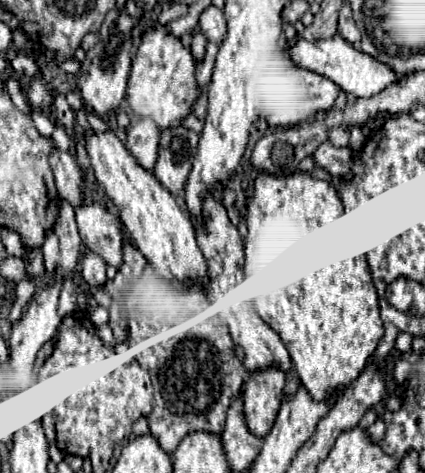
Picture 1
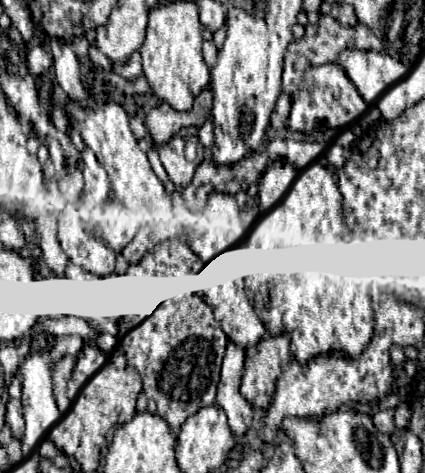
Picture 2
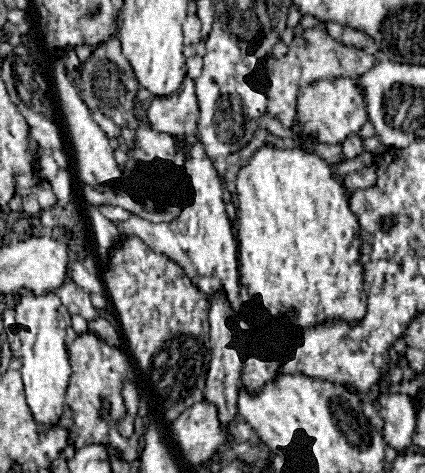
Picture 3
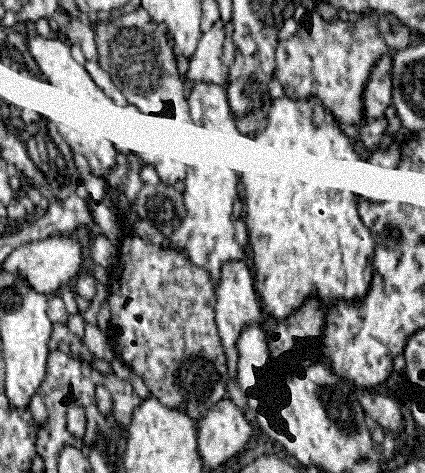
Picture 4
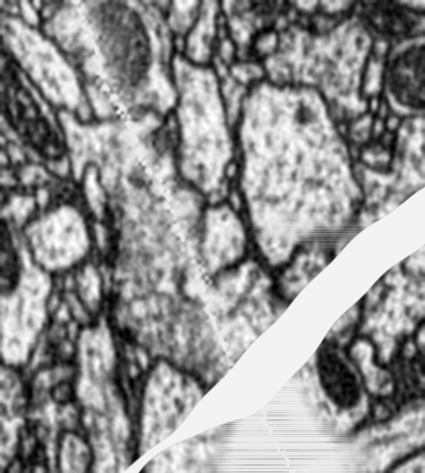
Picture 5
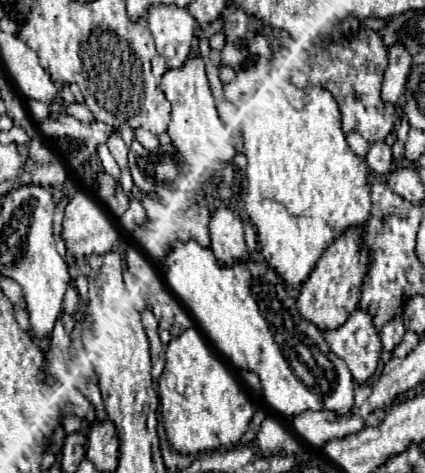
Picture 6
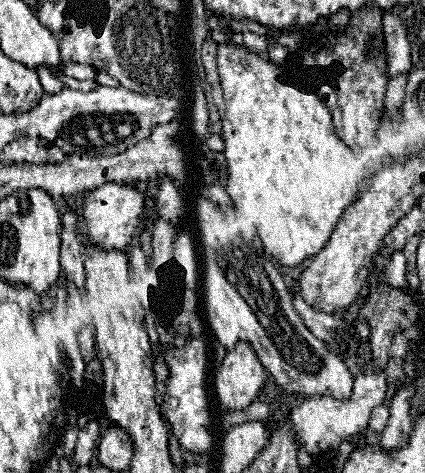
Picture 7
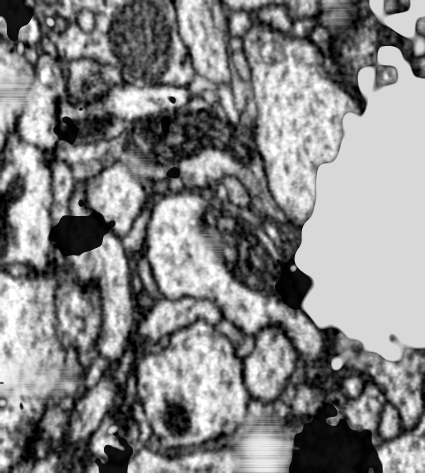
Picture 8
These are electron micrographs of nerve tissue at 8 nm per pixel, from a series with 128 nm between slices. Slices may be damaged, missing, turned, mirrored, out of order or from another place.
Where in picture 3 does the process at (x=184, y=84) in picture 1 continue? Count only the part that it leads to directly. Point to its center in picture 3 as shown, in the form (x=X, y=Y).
(x=151, y=31)

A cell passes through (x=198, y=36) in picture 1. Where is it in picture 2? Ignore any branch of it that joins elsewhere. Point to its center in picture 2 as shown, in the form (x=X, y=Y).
(x=210, y=54)

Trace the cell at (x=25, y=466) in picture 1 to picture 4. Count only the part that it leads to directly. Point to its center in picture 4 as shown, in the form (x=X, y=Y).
(x=26, y=328)

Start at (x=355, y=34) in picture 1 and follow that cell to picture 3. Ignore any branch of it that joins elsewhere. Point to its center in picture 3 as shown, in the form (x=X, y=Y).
(x=314, y=56)

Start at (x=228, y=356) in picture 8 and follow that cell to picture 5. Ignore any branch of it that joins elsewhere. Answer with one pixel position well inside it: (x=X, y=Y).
(x=185, y=454)

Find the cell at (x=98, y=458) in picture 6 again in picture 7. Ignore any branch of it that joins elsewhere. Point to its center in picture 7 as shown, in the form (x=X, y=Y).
(x=115, y=449)

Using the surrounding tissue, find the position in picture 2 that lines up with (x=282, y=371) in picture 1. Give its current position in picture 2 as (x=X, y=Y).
(x=269, y=359)

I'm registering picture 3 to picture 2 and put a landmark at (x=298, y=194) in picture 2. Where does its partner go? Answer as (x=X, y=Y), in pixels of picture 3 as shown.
(x=302, y=219)

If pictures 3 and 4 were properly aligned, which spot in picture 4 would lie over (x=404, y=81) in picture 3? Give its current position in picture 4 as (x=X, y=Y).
(x=414, y=66)

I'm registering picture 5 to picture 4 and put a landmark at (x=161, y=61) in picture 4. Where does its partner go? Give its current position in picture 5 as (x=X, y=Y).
(x=143, y=50)

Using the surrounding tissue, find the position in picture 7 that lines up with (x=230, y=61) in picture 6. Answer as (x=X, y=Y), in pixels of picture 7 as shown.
(x=215, y=52)

